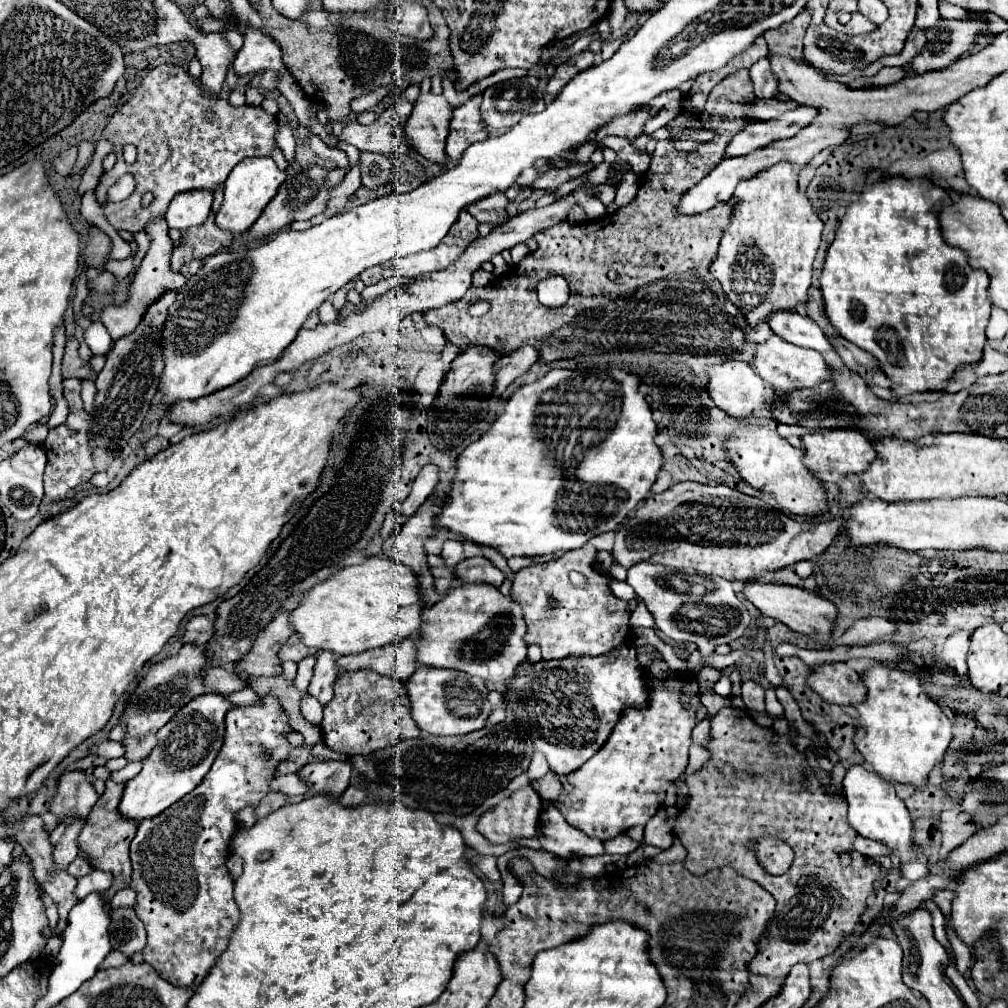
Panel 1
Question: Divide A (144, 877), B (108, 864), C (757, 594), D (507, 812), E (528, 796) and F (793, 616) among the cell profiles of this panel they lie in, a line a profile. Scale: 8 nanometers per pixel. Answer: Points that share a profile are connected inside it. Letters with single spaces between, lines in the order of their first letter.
A
B
C F
D E

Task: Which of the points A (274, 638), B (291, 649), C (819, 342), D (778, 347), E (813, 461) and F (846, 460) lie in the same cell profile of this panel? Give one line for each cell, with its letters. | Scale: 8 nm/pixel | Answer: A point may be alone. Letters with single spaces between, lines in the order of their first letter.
A
B
C
D
E F

